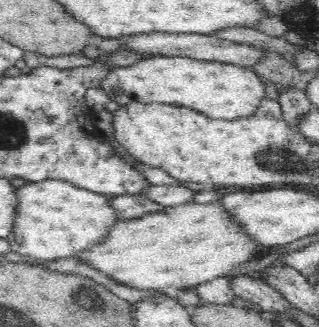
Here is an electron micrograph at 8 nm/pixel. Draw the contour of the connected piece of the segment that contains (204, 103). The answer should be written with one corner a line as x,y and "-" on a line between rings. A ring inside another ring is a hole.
153,55
127,67
117,66
106,75
102,88
120,105
131,101
163,101
196,110
213,120
251,119
267,100
265,83
254,68
191,57

